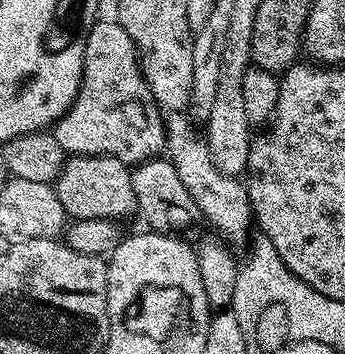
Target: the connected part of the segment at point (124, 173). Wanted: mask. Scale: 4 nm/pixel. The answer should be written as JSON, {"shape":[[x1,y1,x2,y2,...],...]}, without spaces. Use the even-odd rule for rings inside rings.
{"shape":[[71,155,63,162,63,170,59,178,53,182,57,199,61,199,61,207,67,213,68,218,80,221,81,219,124,219,123,217,135,217,137,213,137,195,133,195,133,179,131,169,121,163,121,159,112,157,81,157]]}

